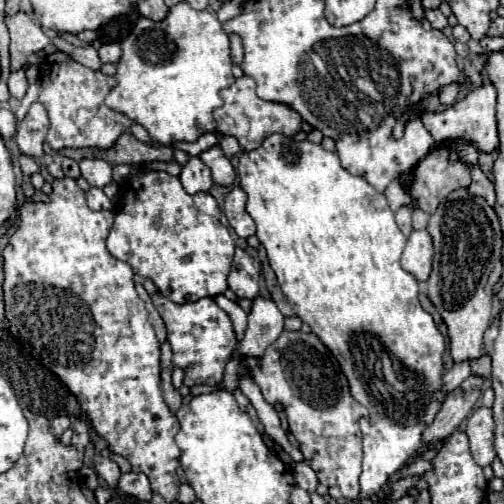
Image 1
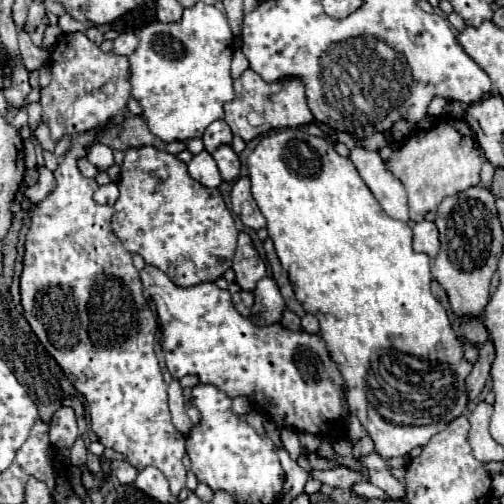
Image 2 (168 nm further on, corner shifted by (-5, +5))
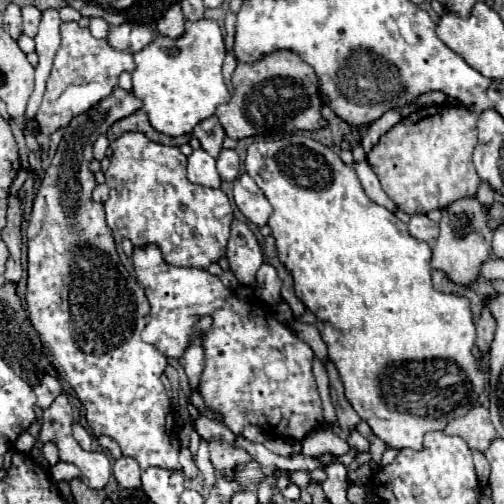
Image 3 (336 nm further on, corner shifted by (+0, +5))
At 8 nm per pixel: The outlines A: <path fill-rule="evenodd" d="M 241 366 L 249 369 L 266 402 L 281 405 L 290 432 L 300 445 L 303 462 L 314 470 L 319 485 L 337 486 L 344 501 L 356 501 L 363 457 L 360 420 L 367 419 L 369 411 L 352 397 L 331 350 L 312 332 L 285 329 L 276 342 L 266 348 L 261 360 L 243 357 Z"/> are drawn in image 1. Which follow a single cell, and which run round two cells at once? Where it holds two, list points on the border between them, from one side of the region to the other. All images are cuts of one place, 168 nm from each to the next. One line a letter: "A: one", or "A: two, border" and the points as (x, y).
A: one

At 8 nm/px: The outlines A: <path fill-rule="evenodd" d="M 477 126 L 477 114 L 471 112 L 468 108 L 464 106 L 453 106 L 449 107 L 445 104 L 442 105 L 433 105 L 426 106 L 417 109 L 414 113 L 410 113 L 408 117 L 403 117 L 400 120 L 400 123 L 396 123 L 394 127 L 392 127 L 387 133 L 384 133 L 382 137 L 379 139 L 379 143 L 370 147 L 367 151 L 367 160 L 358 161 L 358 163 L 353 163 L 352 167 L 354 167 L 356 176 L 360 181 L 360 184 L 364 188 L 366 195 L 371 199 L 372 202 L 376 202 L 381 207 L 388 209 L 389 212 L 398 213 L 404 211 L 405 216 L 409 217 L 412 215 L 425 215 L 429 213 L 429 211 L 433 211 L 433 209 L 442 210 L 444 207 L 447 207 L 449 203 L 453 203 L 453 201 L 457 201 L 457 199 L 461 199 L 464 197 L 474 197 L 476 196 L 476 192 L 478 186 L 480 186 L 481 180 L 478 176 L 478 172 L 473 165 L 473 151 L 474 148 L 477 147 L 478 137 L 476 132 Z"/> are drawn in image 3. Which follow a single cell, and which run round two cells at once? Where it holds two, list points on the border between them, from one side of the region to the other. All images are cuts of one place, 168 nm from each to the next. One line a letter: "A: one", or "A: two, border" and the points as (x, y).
A: two, border (367, 160), (381, 188), (398, 211)

